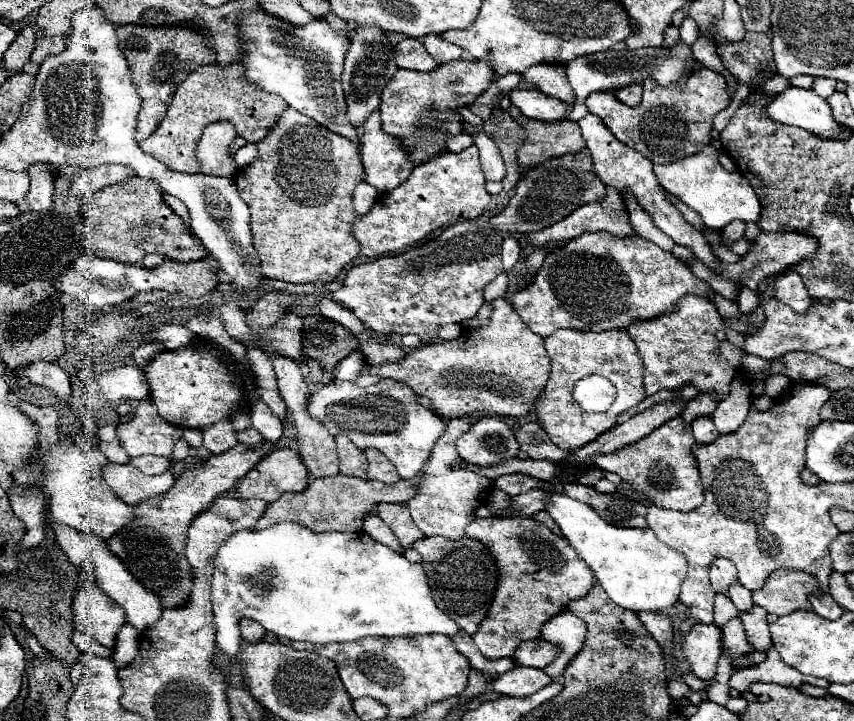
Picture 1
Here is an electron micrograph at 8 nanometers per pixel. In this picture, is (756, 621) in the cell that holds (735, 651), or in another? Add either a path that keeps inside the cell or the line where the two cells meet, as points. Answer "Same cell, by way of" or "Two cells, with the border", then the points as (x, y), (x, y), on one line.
Two cells, with the border (739, 616), (742, 620), (742, 625), (744, 626), (747, 635), (747, 642), (749, 643), (749, 646), (752, 646), (755, 649), (755, 651)

